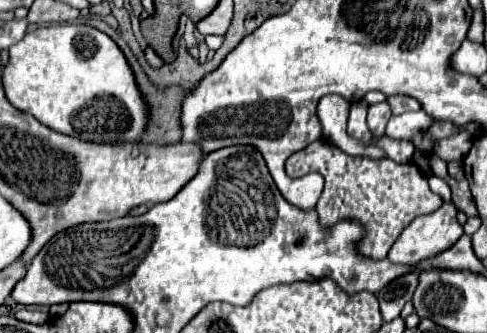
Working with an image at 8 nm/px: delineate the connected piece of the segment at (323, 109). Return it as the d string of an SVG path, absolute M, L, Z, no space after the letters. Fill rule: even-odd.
M324 96L318 104L318 116L324 128L324 140L338 146L342 152L350 156L366 156L370 160L382 160L386 158L376 146L364 144L346 132L346 120L348 120L348 108L350 102L342 96Z

